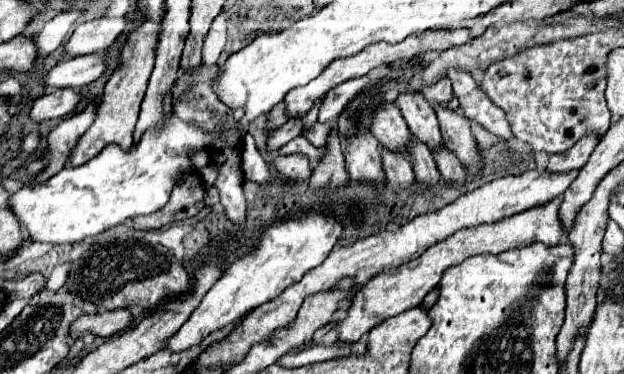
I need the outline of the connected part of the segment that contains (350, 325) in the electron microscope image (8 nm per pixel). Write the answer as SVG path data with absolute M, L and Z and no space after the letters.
M554 198L554 200L550 200L542 206L534 206L534 208L526 210L522 214L514 214L510 218L504 218L504 220L498 220L498 222L492 222L492 224L482 224L482 226L458 230L450 238L430 246L416 260L410 260L406 264L400 264L396 268L390 268L390 270L374 276L372 280L362 284L362 288L356 292L356 296L352 300L348 316L338 322L336 328L338 328L340 340L342 342L356 342L360 336L370 332L376 324L384 322L386 318L398 316L404 310L408 310L410 306L422 304L424 296L440 282L444 270L462 264L470 256L502 254L504 250L530 246L534 242L542 242L546 246L556 246L556 244L566 242L568 238L566 238L566 232L564 232L562 224L560 224L560 218L558 218L560 204L562 204L562 198Z

